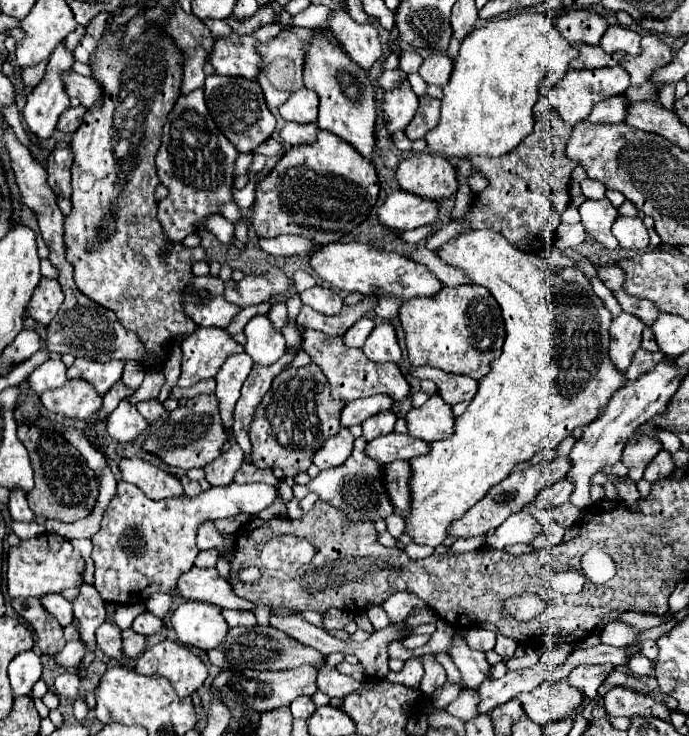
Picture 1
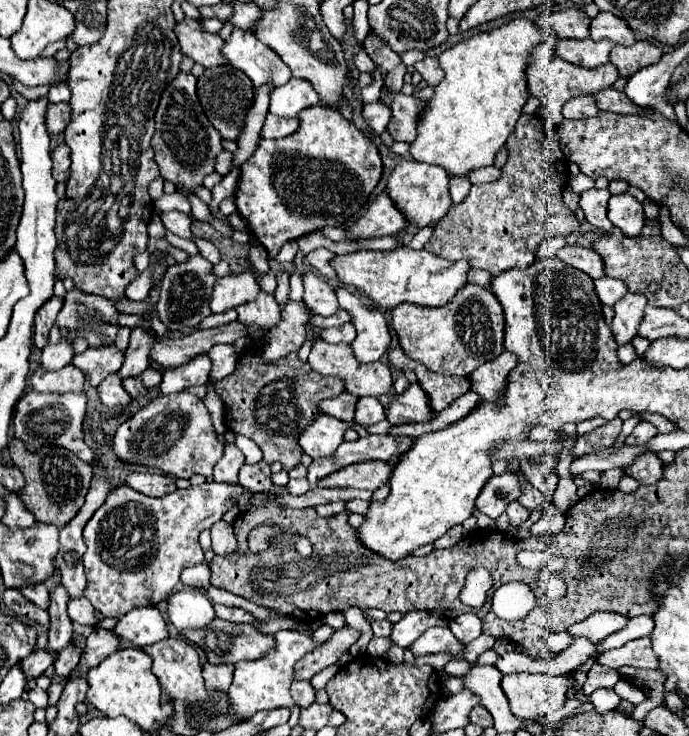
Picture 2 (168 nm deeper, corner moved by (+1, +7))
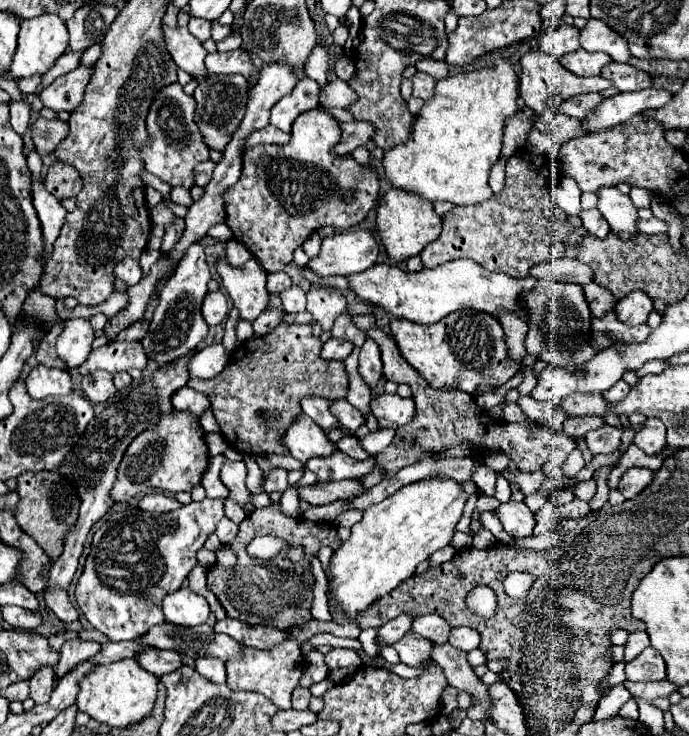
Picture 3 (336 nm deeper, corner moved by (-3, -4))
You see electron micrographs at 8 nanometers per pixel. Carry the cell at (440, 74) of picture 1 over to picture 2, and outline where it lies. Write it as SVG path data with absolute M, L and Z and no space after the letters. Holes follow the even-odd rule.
M426 56L422 62L416 62L414 68L422 74L422 78L426 80L428 86L436 86L436 84L442 80L442 76L444 76L444 72L442 72L442 68L436 64L436 58L434 58L434 56Z

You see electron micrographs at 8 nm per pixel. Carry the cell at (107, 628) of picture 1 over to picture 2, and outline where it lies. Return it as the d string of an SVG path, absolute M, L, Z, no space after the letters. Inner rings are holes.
M84 596L68 600L68 616L70 616L72 622L82 624L82 626L86 626L90 630L94 630L94 626L96 626L94 608L92 608L92 604L88 604L88 600Z

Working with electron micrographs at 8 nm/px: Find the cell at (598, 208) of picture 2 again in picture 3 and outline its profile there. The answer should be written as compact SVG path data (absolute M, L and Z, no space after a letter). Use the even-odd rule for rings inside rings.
M596 209L582 211L580 217L582 217L582 225L586 227L586 231L588 231L590 235L596 235L596 237L604 239L604 237L610 233L610 227L608 227L606 219L600 215L600 211L596 211Z

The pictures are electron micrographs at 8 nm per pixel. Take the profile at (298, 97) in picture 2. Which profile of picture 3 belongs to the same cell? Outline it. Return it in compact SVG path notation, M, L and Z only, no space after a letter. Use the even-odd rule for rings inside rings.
M312 79L298 81L294 91L284 95L272 107L270 125L278 127L282 131L290 131L292 123L296 121L298 115L302 115L302 111L310 111L310 109L318 107L318 95L320 95L320 85L316 81L312 81Z

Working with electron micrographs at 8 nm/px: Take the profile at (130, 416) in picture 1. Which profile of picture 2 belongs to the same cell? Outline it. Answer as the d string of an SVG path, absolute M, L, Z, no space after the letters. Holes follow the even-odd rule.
M114 372L114 374L110 374L110 376L106 376L100 384L98 384L98 398L100 398L100 402L104 404L104 406L108 406L108 408L114 408L116 410L116 406L118 408L124 408L124 406L128 406L130 404L130 396L128 396L128 392L122 388L122 380L120 380L120 376Z

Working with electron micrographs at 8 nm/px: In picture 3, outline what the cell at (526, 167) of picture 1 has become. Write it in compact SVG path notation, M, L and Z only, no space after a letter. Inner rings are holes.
M522 149L512 155L506 161L506 185L498 195L478 205L456 207L444 215L440 237L420 253L424 267L432 269L466 257L488 271L520 279L526 277L534 265L552 259L552 247L562 249L576 233L568 215L554 205L552 191L562 177L554 167L554 159L544 153Z

